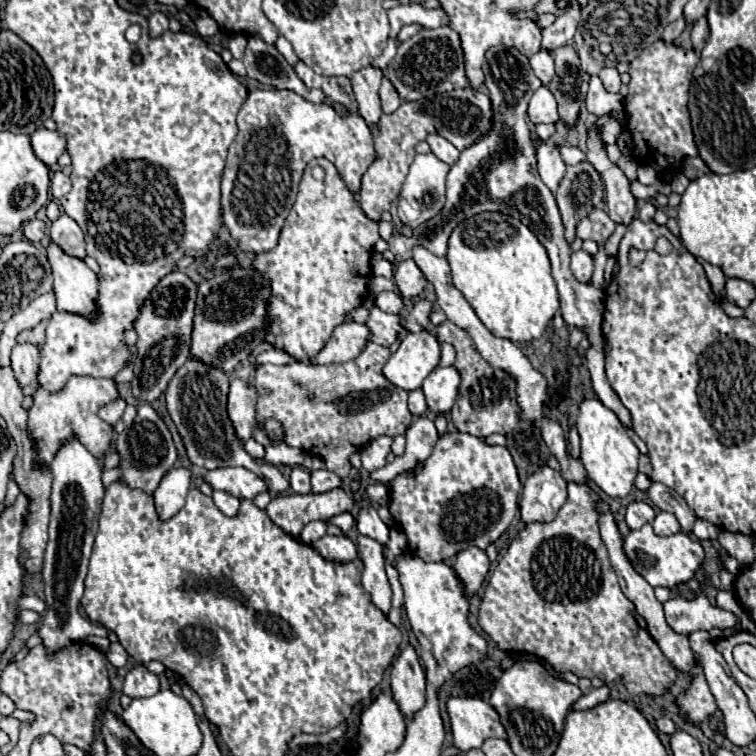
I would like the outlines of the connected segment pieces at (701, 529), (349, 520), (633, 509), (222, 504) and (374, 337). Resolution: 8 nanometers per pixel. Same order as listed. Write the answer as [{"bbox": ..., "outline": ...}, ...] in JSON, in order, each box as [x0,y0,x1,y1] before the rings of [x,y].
[{"bbox":[693,518,720,540],"outline":[[[697,518],[693,526],[693,534],[699,540],[716,540],[720,530],[718,526],[714,526],[713,529],[713,525],[710,525],[709,522],[700,518]]]},{"bbox":[330,512,354,535],"outline":[[[344,512],[344,514],[338,514],[331,518],[330,523],[340,526],[342,533],[345,535],[348,530],[352,528],[352,524],[354,524],[354,516],[352,516],[352,514],[348,514],[348,512]]]},{"bbox":[626,502,656,530],"outline":[[[632,502],[628,506],[628,512],[626,512],[626,524],[628,524],[630,530],[638,530],[644,524],[654,522],[654,516],[656,516],[656,512],[654,512],[654,508],[650,504],[646,504],[646,502]]]},{"bbox":[212,490,238,516],"outline":[[[216,490],[214,494],[212,494],[212,500],[214,500],[214,504],[218,506],[218,510],[222,512],[222,514],[226,514],[226,516],[236,516],[238,514],[238,498],[234,498],[232,494],[228,494],[228,492],[220,492],[220,490]]]},{"bbox":[366,308,400,346],"outline":[[[380,308],[370,310],[370,320],[366,322],[370,328],[370,342],[390,346],[396,342],[398,332],[400,332],[400,316],[398,314],[388,314],[382,312]]]}]

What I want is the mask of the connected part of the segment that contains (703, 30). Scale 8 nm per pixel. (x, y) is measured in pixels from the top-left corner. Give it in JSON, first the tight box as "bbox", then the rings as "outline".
{"bbox":[690,18,710,54],"outline":[[[700,18],[700,20],[692,26],[692,30],[690,30],[692,50],[694,50],[696,54],[700,54],[700,50],[704,48],[704,44],[706,44],[706,40],[708,40],[708,34],[710,34],[708,22],[706,22],[706,18]]]}

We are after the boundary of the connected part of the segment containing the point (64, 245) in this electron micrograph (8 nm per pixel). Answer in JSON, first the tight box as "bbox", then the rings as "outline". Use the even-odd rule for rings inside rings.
{"bbox":[50,214,86,260],"outline":[[[62,214],[56,222],[52,222],[50,228],[50,240],[64,250],[64,254],[74,256],[84,260],[86,258],[86,242],[84,242],[84,232],[78,228],[70,216]]]}

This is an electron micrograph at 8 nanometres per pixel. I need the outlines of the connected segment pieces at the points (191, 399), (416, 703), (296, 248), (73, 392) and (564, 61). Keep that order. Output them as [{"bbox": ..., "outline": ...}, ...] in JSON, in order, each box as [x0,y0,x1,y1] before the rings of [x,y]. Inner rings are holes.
[{"bbox":[164,356,290,494],"outline":[[[190,356],[186,364],[178,368],[178,372],[174,374],[174,378],[166,388],[166,394],[164,394],[166,406],[184,440],[190,462],[204,470],[214,470],[220,466],[244,466],[256,476],[260,476],[268,486],[272,486],[274,494],[286,492],[290,488],[290,482],[282,476],[282,472],[264,460],[254,460],[238,444],[238,438],[234,436],[234,428],[226,416],[228,386],[230,386],[228,376],[224,372],[218,372],[216,368],[210,368],[208,364],[202,364],[200,360],[194,360]]]},{"bbox":[392,644,426,718],"outline":[[[410,644],[400,650],[392,662],[392,694],[406,718],[410,718],[426,702],[424,670],[418,662],[414,646]]]},{"bbox":[250,158,378,364],"outline":[[[326,158],[310,160],[276,248],[256,254],[250,264],[252,270],[270,282],[264,342],[274,344],[276,350],[284,350],[298,362],[312,364],[334,328],[344,324],[348,312],[360,308],[368,298],[370,260],[378,238],[378,222],[362,212],[336,166]],[[316,164],[326,170],[324,180],[312,178],[310,170]]]},{"bbox":[30,376,118,460],"outline":[[[72,376],[66,388],[62,388],[56,394],[50,394],[36,386],[34,404],[30,408],[30,434],[38,444],[38,452],[42,452],[42,460],[52,460],[54,452],[58,452],[58,446],[62,446],[62,440],[66,440],[66,436],[72,434],[78,436],[94,456],[104,456],[106,450],[110,448],[112,426],[98,418],[98,408],[100,404],[108,404],[116,398],[118,398],[118,386],[112,378],[100,380],[100,378]]]},{"bbox":[548,46,584,130],"outline":[[[564,46],[554,50],[552,58],[556,62],[556,76],[548,84],[548,88],[558,102],[560,122],[564,122],[570,130],[574,130],[578,124],[580,108],[584,106],[584,100],[580,96],[580,84],[582,84],[580,60],[574,46]]]}]

